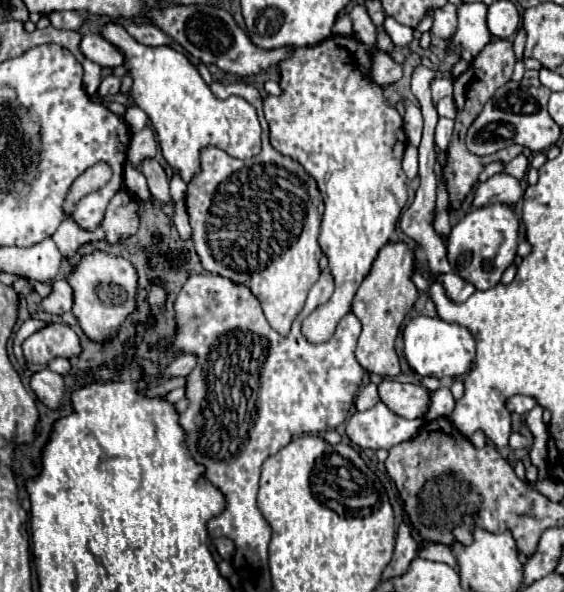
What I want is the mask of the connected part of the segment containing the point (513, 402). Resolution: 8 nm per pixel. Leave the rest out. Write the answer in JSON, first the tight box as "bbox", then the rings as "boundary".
{"bbox":[507,395,535,413],"boundary":[[[515,395],[515,397],[509,397],[507,399],[507,409],[511,413],[527,413],[533,407],[535,407],[535,399],[525,397],[525,395]]]}

